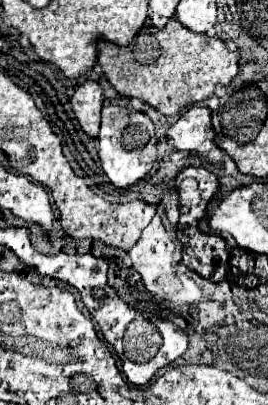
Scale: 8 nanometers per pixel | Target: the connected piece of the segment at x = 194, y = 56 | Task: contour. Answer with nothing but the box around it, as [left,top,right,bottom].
[96,17,240,115]

